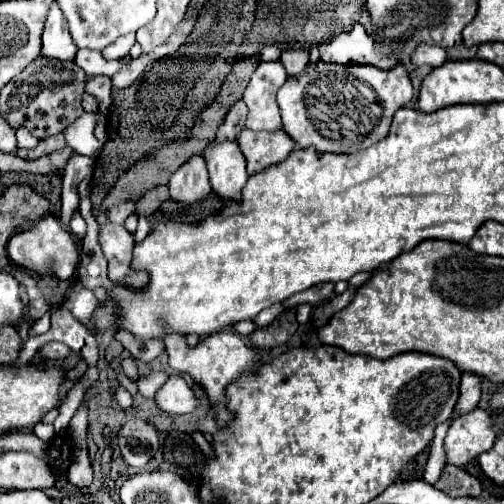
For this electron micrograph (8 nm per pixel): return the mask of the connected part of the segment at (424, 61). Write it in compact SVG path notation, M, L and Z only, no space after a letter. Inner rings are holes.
M420 44L420 48L416 48L416 52L412 54L412 62L420 68L420 66L432 66L438 68L448 60L448 54L444 48L440 46L424 46Z

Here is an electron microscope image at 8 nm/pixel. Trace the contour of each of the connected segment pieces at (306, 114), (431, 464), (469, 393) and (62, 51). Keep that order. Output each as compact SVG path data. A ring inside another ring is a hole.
M312 64L290 78L278 92L284 132L298 148L314 148L318 154L352 154L388 136L392 116L414 96L404 66L388 72L372 66Z
M448 418L446 422L442 422L436 428L436 436L432 440L428 464L426 464L426 470L424 470L424 480L428 484L434 484L440 478L440 472L444 468L444 448L442 448L442 444L444 444L444 436L446 436L446 430L450 428L450 424L452 424L452 418Z
M464 372L462 374L462 382L460 382L460 398L454 410L454 416L462 416L464 412L470 412L478 406L480 400L480 382L482 378L472 374L472 372Z
M52 2L42 34L42 54L58 60L74 60L76 52L78 48L68 32L68 22L64 20L64 14L60 12L58 4Z

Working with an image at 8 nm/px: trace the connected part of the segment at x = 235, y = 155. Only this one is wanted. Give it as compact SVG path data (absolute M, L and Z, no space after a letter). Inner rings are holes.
M222 142L218 146L214 146L208 152L208 174L210 174L210 184L212 184L212 192L218 194L224 202L240 202L242 200L242 188L248 180L246 174L246 160L244 154L240 152L236 142Z

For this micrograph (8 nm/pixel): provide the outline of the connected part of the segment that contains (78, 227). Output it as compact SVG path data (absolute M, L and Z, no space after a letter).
M76 212L76 216L72 216L70 232L72 232L72 236L74 236L78 242L82 242L82 240L84 240L84 236L86 236L86 222L82 220L80 212Z

